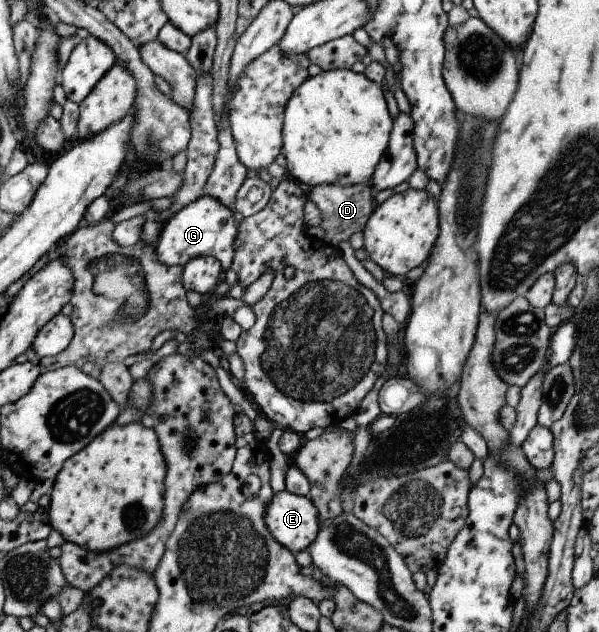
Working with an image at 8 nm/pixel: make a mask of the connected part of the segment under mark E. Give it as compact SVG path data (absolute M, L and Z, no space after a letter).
M288 490L272 498L265 520L274 539L295 555L308 549L320 531L321 521L314 502Z

